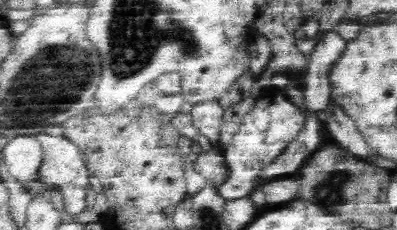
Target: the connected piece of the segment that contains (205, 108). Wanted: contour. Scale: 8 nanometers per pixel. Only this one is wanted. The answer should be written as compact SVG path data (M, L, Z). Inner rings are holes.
M212 99L196 103L190 112L194 127L211 142L212 149L221 152L222 149L218 147L218 137L224 110L218 99Z

